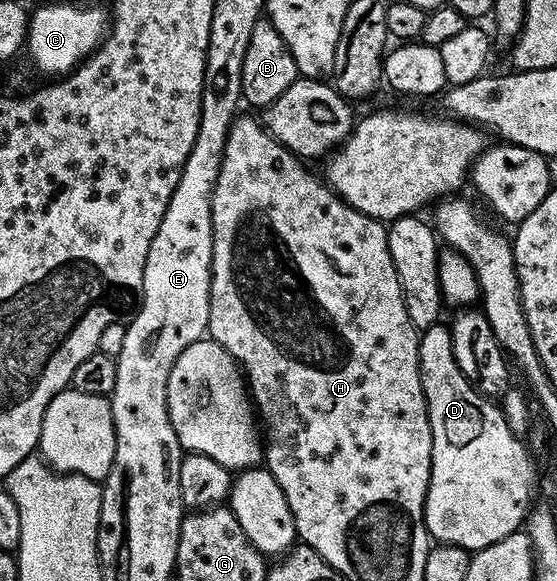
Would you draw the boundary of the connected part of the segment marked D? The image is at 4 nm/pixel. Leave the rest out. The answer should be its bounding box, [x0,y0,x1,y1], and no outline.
[419,324,532,552]

